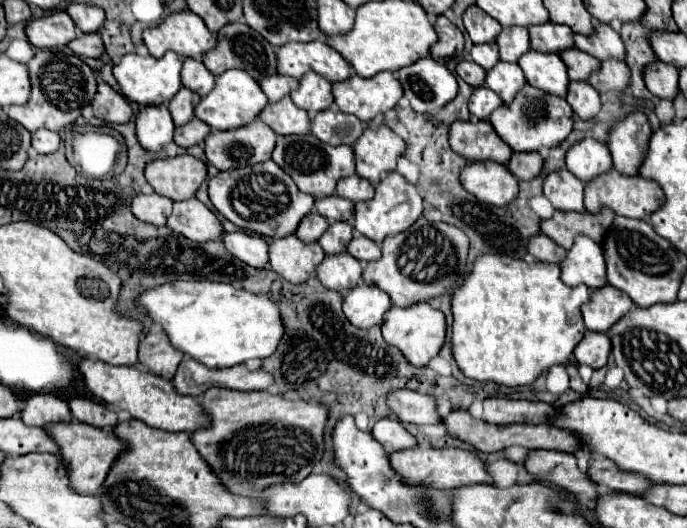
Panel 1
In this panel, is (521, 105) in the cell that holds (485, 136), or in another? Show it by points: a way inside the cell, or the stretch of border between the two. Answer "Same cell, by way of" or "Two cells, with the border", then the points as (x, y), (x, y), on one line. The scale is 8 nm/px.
Two cells, with the border (489, 120), (489, 123), (492, 124), (492, 126), (494, 127), (496, 134), (500, 136), (500, 138), (506, 144), (508, 144), (508, 146), (513, 151)

